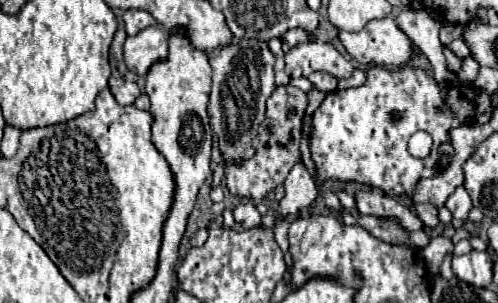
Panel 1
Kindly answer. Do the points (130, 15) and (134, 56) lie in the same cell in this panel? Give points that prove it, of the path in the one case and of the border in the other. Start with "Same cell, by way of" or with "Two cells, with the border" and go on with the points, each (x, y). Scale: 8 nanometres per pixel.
Two cells, with the border (128, 35), (135, 36), (135, 34), (138, 34), (139, 32), (141, 32), (141, 30), (144, 30), (149, 26), (156, 26), (159, 24)

